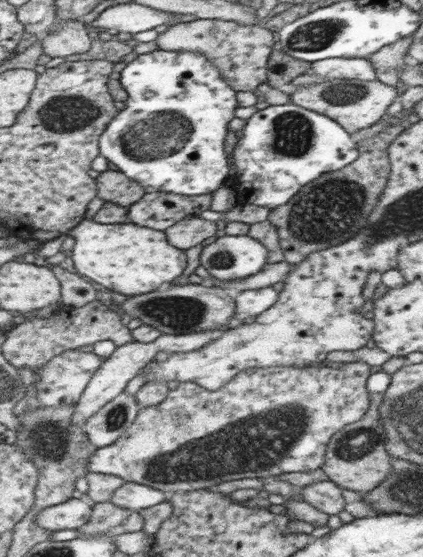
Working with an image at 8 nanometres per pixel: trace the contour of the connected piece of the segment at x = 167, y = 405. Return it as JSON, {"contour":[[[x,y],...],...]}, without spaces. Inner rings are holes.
{"contour":[[[347,362],[343,363],[340,368],[323,367],[305,367],[305,368],[289,368],[289,367],[267,367],[253,368],[241,372],[239,375],[233,376],[228,384],[220,387],[215,391],[207,391],[200,388],[194,383],[179,383],[173,390],[168,390],[166,398],[155,406],[145,406],[139,408],[133,422],[127,427],[127,430],[115,442],[109,446],[97,448],[93,451],[93,456],[88,464],[88,473],[103,473],[111,476],[119,476],[125,481],[139,483],[154,489],[159,489],[166,494],[177,491],[194,491],[206,489],[217,485],[220,482],[228,480],[237,480],[242,478],[258,478],[267,479],[269,476],[277,476],[286,472],[307,472],[319,468],[323,463],[323,455],[325,454],[325,445],[329,442],[329,438],[339,432],[345,424],[351,424],[355,420],[359,420],[363,416],[363,412],[367,410],[367,390],[365,390],[365,380],[369,376],[369,365],[365,362]]]}

